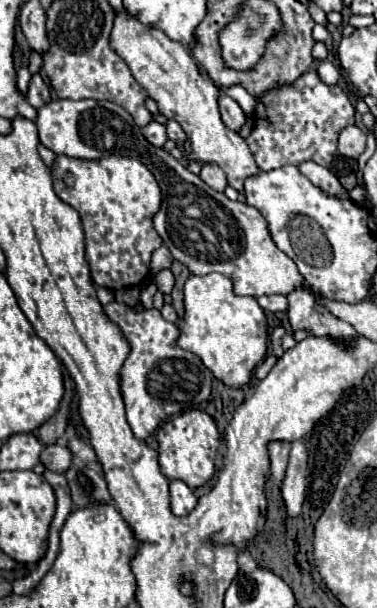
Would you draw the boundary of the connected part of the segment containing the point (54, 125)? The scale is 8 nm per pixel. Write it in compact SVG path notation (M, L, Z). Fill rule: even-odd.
M53 99L51 103L47 103L45 107L39 109L37 131L39 131L39 141L47 149L55 151L57 155L67 155L67 157L77 157L77 159L87 159L87 161L97 161L97 159L111 157L111 155L125 155L125 157L139 159L145 167L149 167L149 171L155 175L155 179L163 191L161 209L153 219L155 231L159 233L159 237L163 239L167 249L173 253L175 261L183 263L193 275L207 275L207 273L217 271L231 279L235 295L251 295L251 297L273 295L273 293L287 295L295 287L299 287L299 283L307 283L303 279L303 275L297 271L295 263L275 245L275 241L271 239L269 227L267 227L267 219L255 207L247 205L245 201L227 199L225 193L219 193L219 191L207 187L199 179L199 175L193 175L189 169L185 169L171 153L167 153L161 147L153 147L143 137L141 127L133 121L133 117L121 105L115 105L111 101L97 101L97 99L81 99L81 101ZM191 205L197 205L201 209L203 217L185 217L183 213Z

